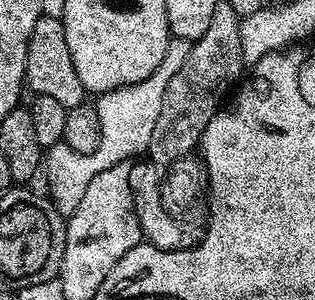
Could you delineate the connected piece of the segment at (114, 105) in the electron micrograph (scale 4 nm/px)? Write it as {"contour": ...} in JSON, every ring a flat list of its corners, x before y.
{"contour":[[172,37,166,47,166,55,158,67,154,67,154,75,146,75,133,85,115,89,109,93,101,93,95,98,94,106,100,113,102,125,101,143,90,154,79,154,65,143,51,145,42,157,42,173,48,176,47,196,60,216,67,219,74,211,78,211,80,191,90,187,97,179,103,178,107,169,120,165,123,161,131,162,136,149,144,146,148,133,158,119,158,111,162,111,162,95,166,95,166,83,180,73,182,63,192,50,192,42,181,37]]}

